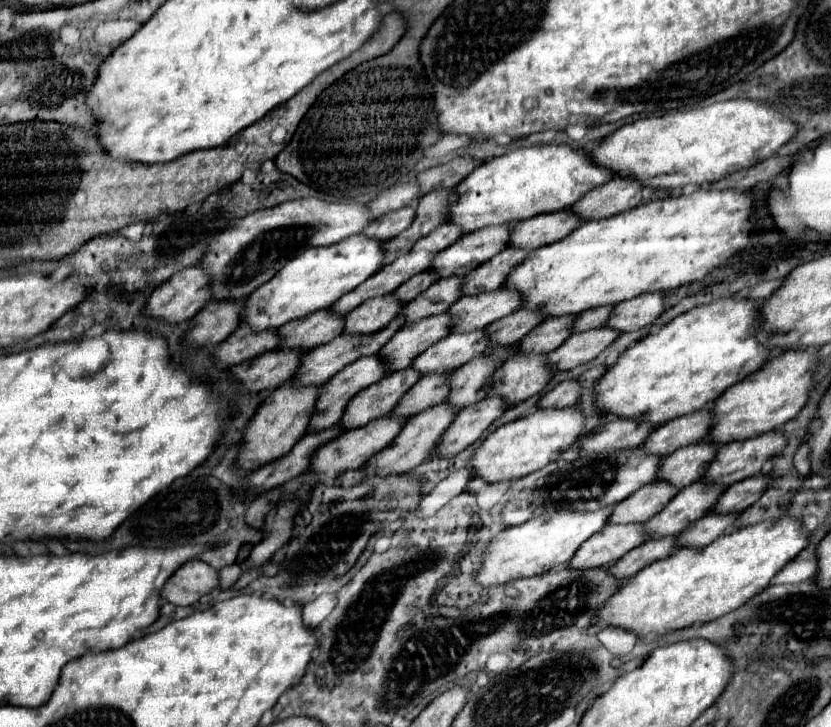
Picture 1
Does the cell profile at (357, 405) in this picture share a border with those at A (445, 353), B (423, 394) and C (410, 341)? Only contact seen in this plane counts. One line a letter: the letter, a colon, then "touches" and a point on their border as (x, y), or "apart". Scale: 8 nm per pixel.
A: touches (416, 370)
B: touches (403, 395)
C: touches (399, 370)

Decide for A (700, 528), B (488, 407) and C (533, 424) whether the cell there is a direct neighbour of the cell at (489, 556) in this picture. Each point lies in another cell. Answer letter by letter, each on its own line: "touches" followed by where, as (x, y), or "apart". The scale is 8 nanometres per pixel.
A: apart
B: apart
C: apart

